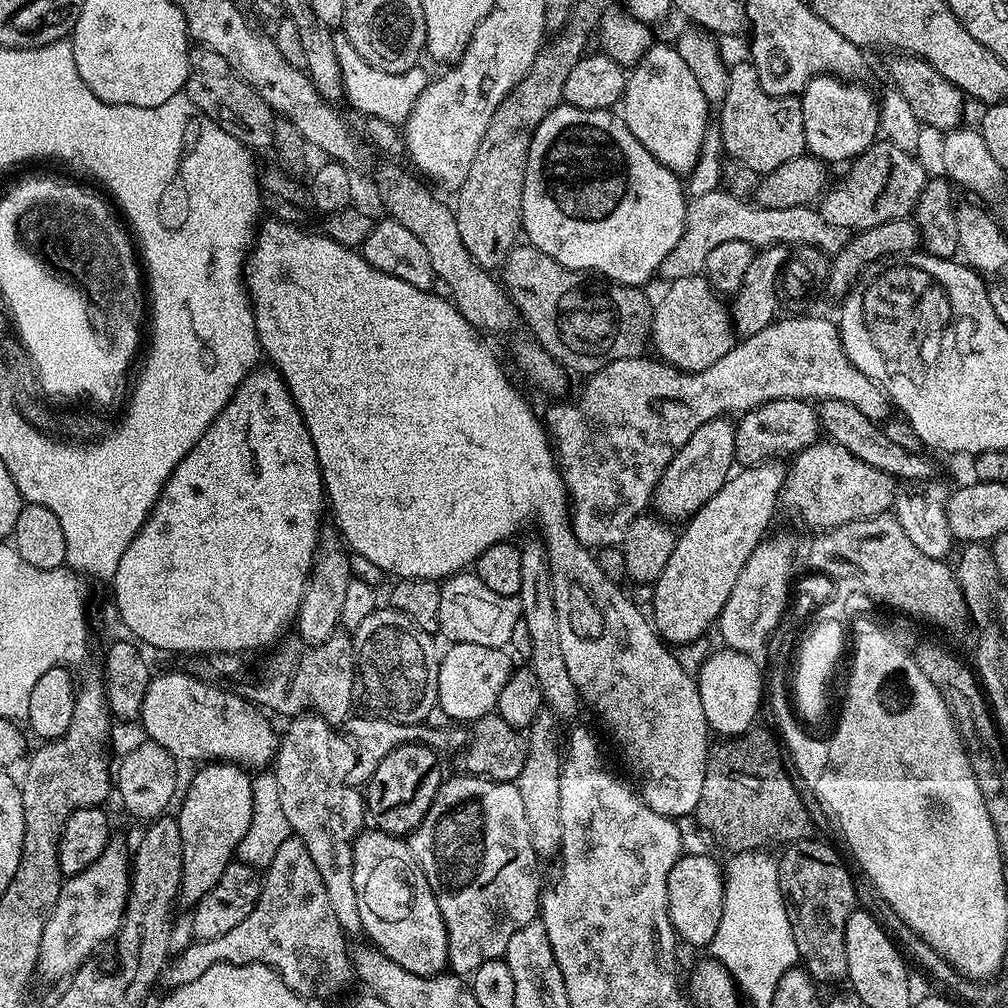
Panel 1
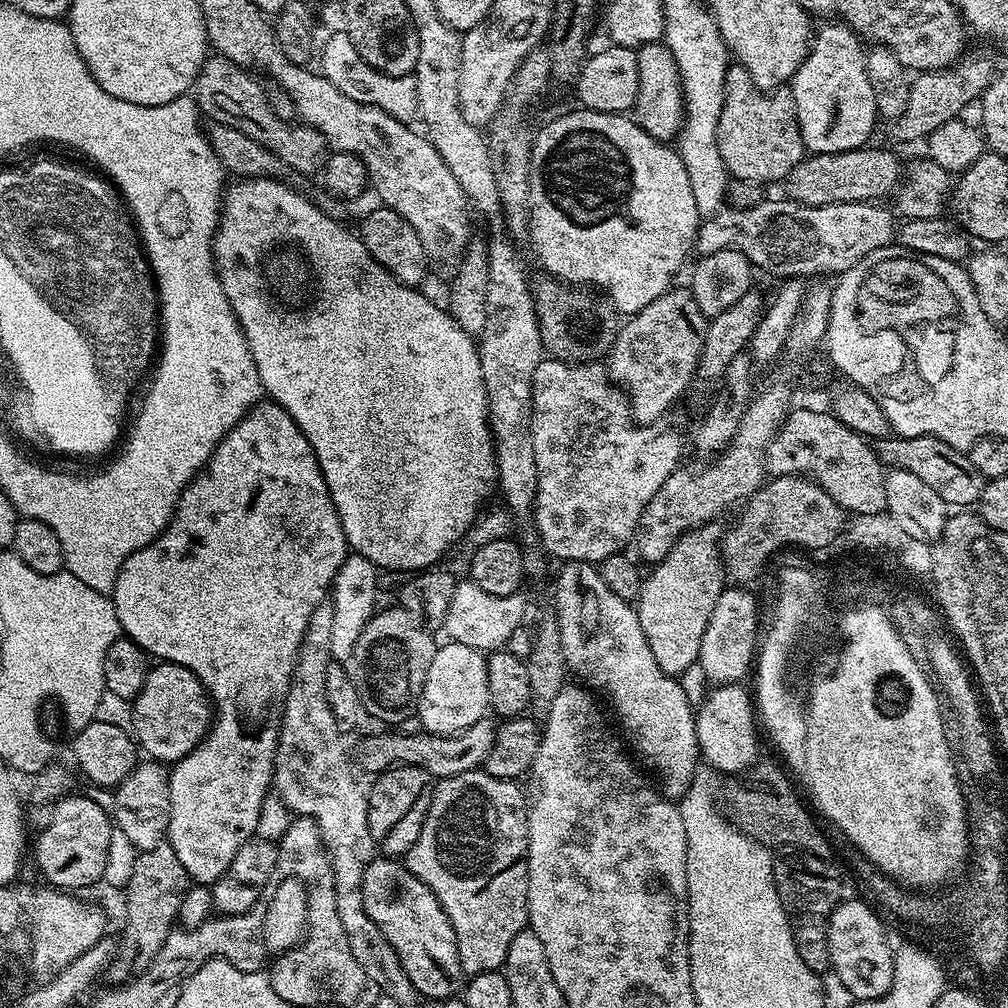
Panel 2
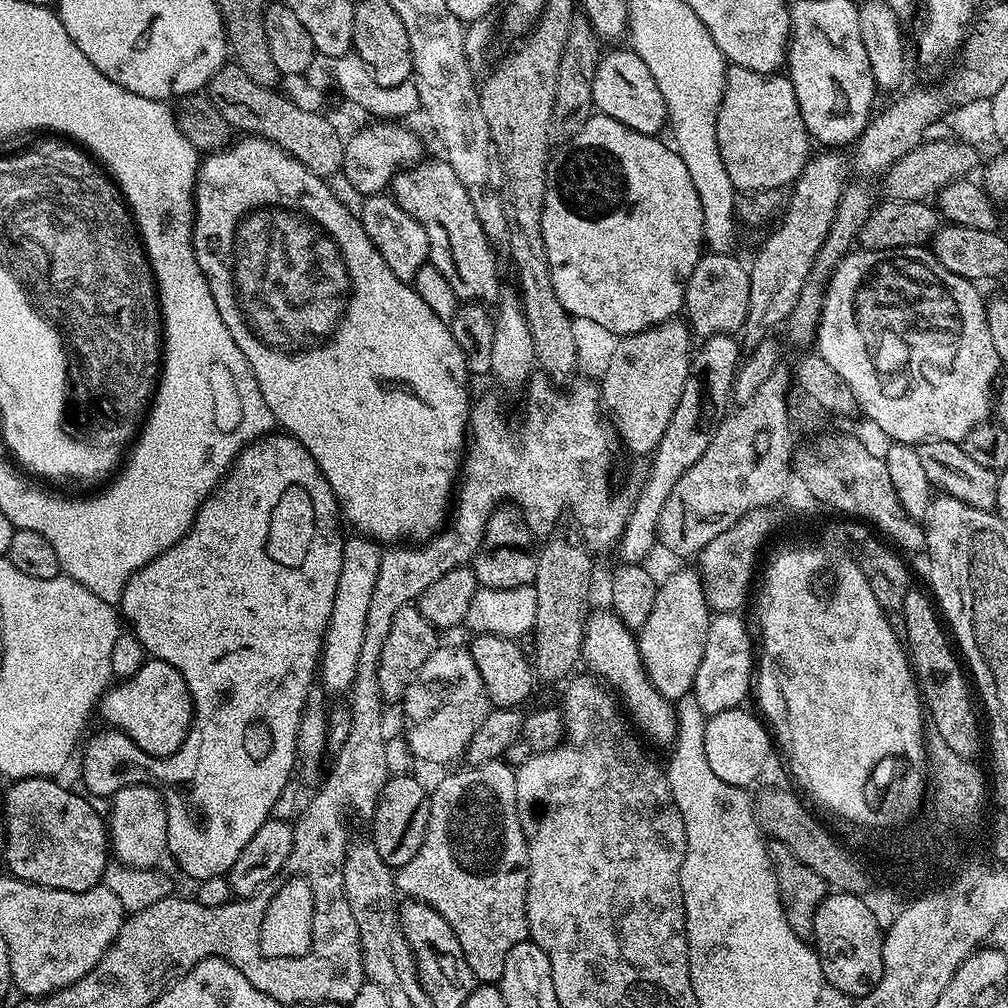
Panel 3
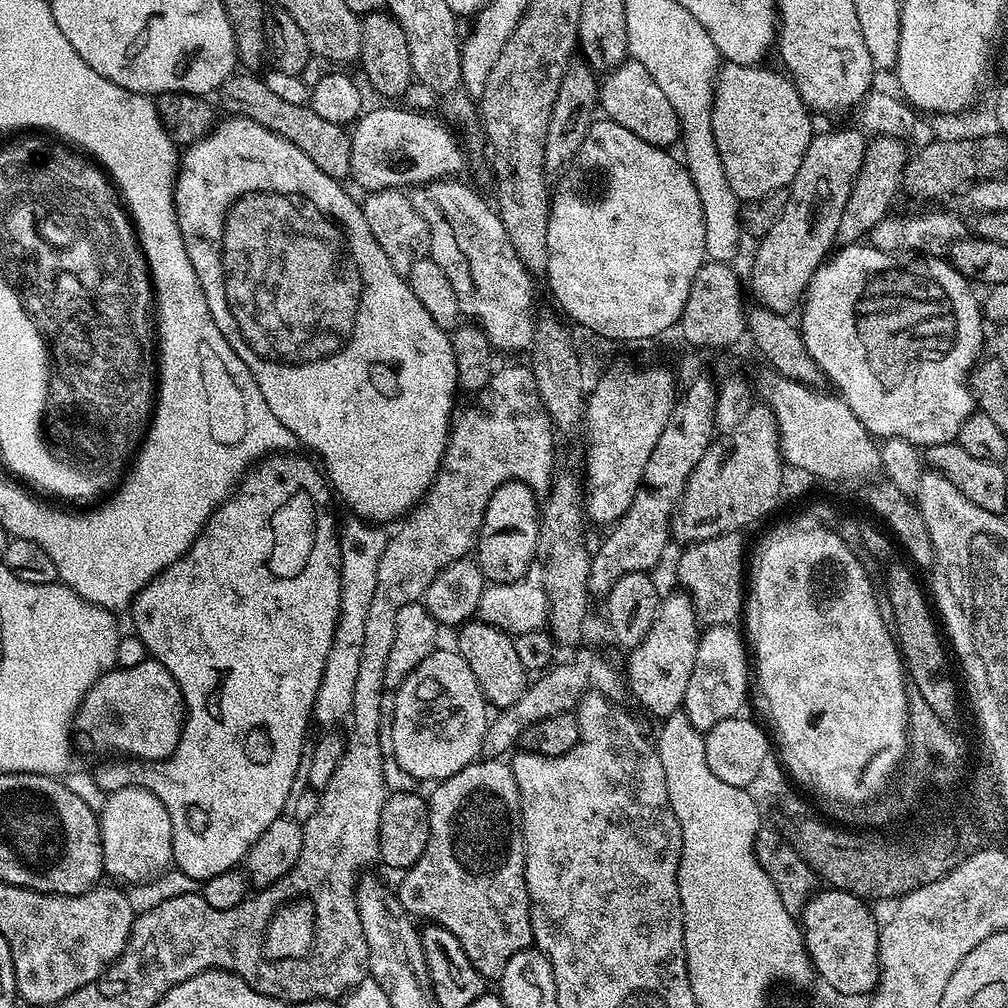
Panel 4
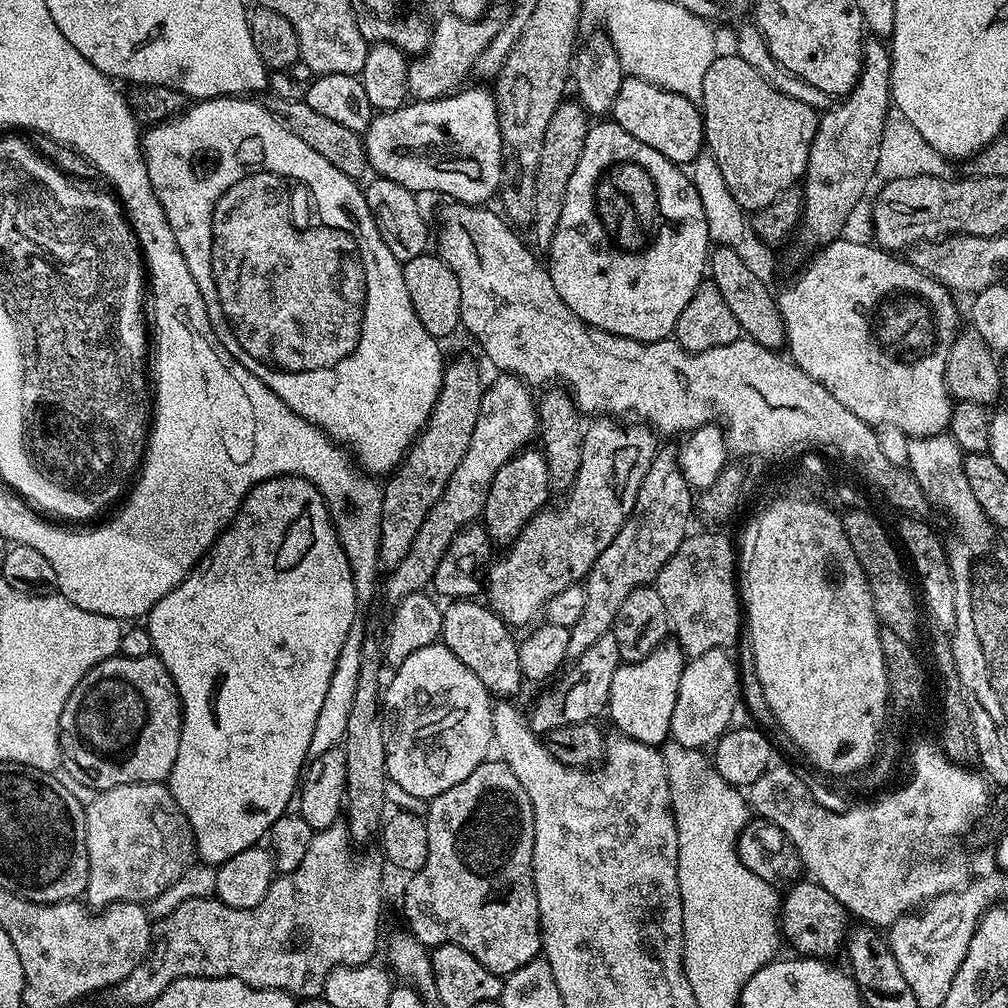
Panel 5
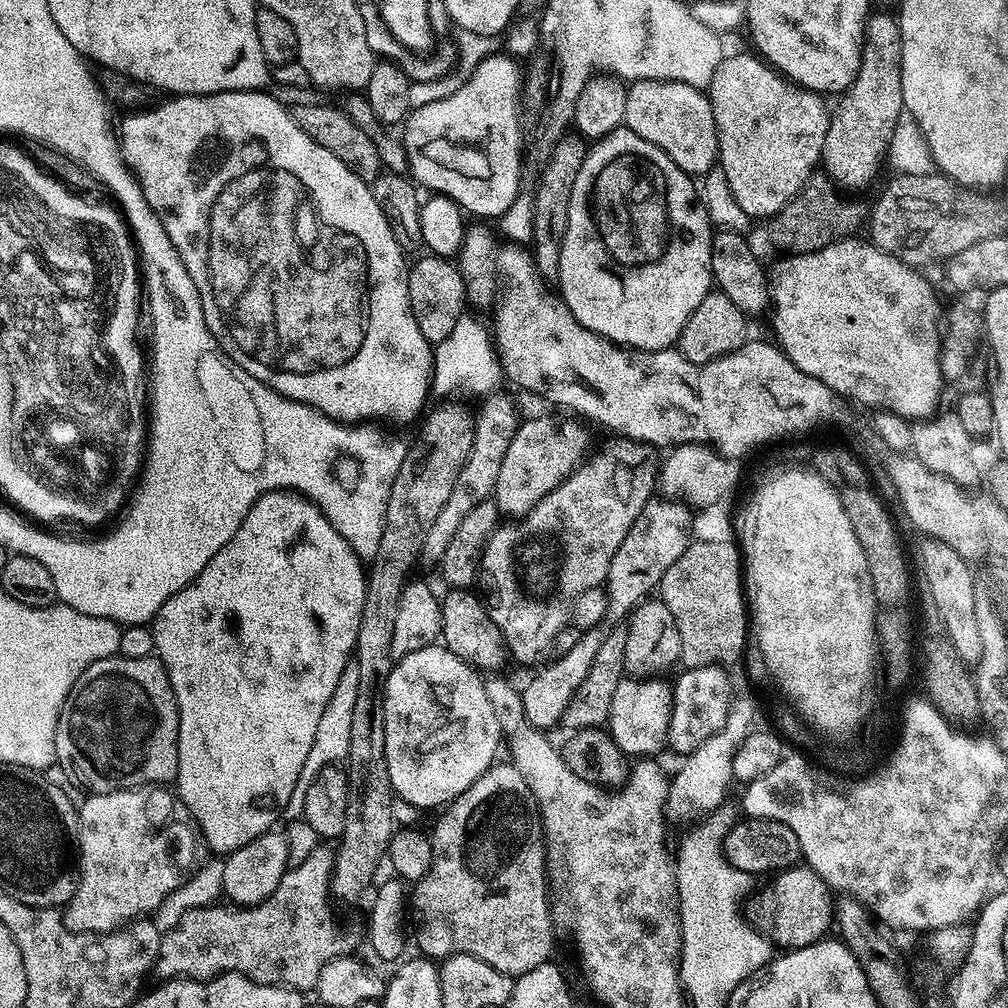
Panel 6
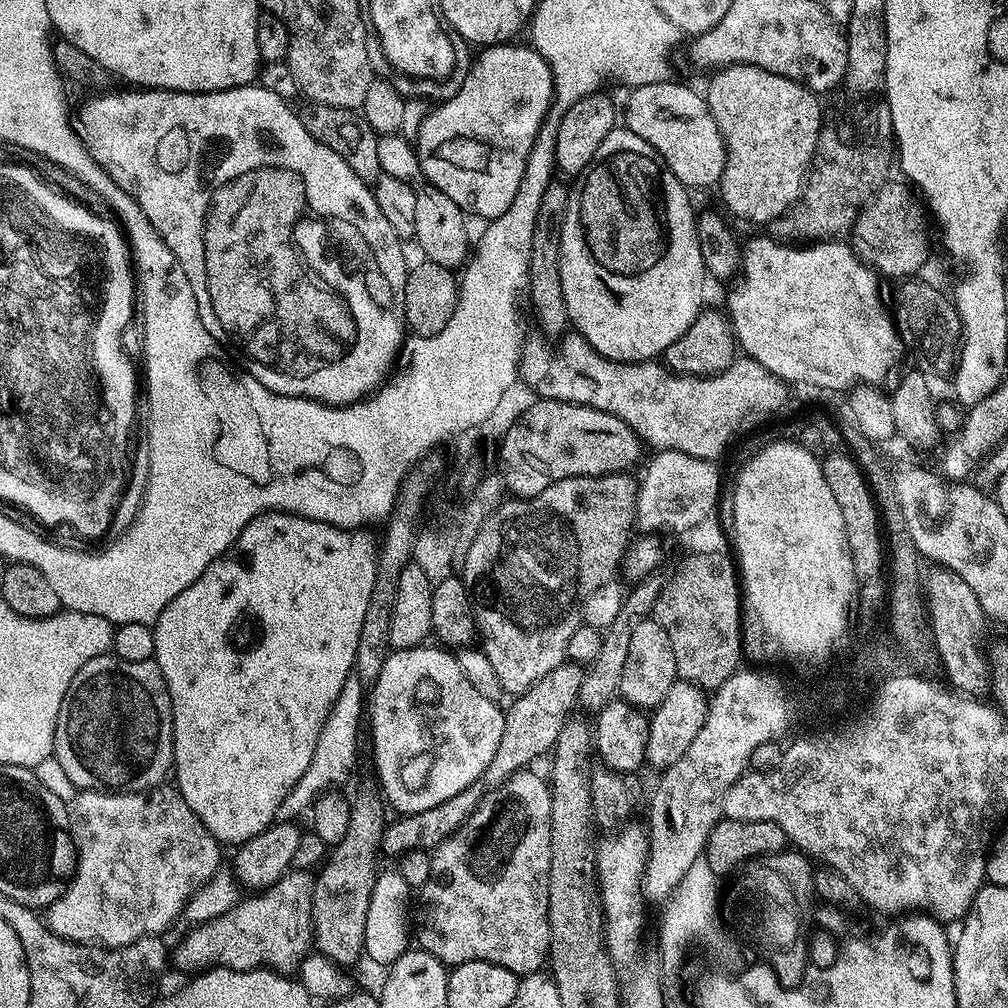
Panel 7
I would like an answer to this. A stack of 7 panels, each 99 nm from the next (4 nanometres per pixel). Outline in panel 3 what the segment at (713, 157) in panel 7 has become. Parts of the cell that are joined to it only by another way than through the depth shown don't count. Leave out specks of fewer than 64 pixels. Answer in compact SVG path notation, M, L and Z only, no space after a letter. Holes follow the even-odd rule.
M631 47L616 48L613 52L605 51L598 62L598 70L594 70L594 94L592 107L599 115L609 116L630 130L638 130L638 134L659 137L669 123L668 107L662 98L662 90L658 90L658 82L654 82L654 74L638 58Z

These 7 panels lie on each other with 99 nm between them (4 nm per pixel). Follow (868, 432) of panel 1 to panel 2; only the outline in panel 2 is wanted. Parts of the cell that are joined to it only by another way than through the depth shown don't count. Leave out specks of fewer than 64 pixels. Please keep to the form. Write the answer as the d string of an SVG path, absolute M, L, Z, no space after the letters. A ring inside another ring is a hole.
M892 434L879 441L878 455L880 463L889 469L901 468L919 477L942 498L942 502L956 510L975 505L986 483L986 477L970 463L967 451L942 442L942 438Z

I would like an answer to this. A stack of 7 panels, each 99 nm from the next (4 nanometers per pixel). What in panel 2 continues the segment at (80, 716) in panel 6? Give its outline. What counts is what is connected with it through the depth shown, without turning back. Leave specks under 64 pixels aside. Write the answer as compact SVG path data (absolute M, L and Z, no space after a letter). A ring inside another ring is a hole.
M167 662L149 667L142 690L131 701L132 728L145 757L171 766L204 741L212 727L214 705L202 682L186 666Z

